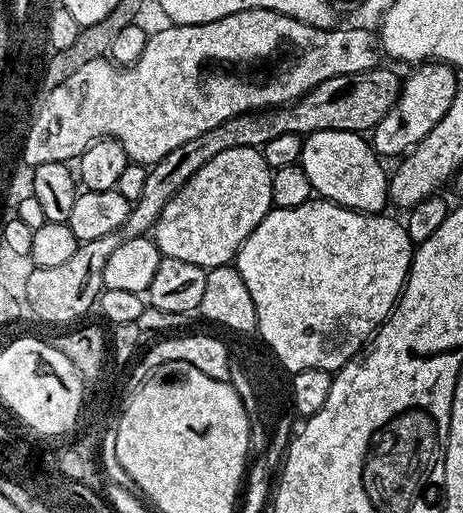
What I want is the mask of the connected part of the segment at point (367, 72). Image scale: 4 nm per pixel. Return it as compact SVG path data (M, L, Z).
M378 67L376 69L364 69L358 73L344 73L335 75L331 79L323 79L323 83L316 85L314 89L308 89L302 97L290 101L280 107L265 107L260 111L240 113L207 131L203 135L195 135L195 139L187 139L180 147L175 147L163 159L159 159L154 165L148 166L149 174L147 183L143 183L143 195L130 208L127 223L120 231L111 235L103 235L103 239L91 239L82 241L71 258L62 266L31 269L25 281L26 306L43 321L47 323L72 324L73 320L84 315L89 308L98 304L103 292L103 267L107 267L107 259L111 259L111 251L119 247L126 237L143 237L152 230L153 224L159 219L159 215L167 203L180 191L199 171L219 155L219 151L227 151L231 147L262 147L269 140L278 138L279 135L297 133L308 135L315 131L351 131L364 134L372 131L391 111L401 94L400 76L396 77L389 69Z

